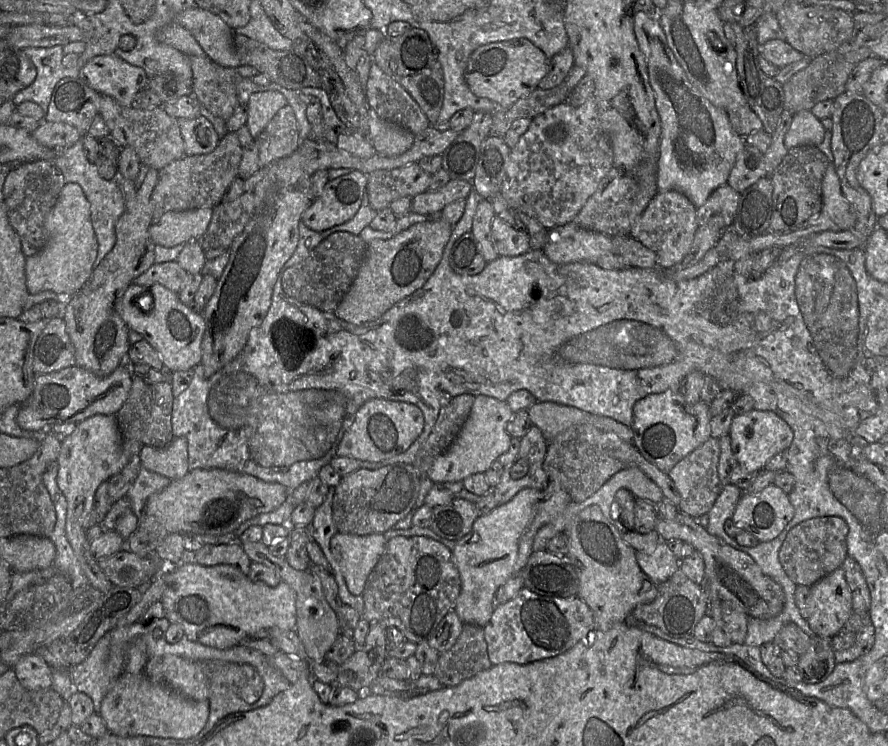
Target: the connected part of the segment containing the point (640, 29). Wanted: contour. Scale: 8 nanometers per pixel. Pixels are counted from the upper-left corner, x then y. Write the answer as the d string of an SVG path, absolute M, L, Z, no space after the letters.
M636 12L633 30L647 63L649 83L661 119L657 187L659 191L682 192L698 208L715 189L727 183L736 157L746 145L744 137L733 130L727 111L712 104L689 82L668 47L656 15Z

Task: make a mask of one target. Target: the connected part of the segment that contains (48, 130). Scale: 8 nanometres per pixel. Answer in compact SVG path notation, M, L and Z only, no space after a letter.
M47 121L40 122L31 135L41 145L55 150L69 148L83 136L69 124Z

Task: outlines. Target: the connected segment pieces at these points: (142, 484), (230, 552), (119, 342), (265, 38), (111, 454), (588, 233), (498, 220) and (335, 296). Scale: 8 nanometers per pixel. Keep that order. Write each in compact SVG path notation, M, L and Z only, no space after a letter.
M141 467L135 481L124 496L131 504L131 510L138 522L141 520L147 499L170 484L171 480Z
M240 543L203 544L199 550L184 550L180 558L180 564L200 564L203 566L228 564L237 567L245 575L249 572L250 563L251 560Z
M150 168L142 184L136 189L135 197L125 203L125 210L115 224L115 244L111 251L97 265L104 270L104 281L92 291L80 291L63 300L63 321L66 332L74 350L75 365L93 373L99 377L111 374L119 365L122 356L128 352L129 342L127 338L128 327L119 317L116 311L116 302L142 273L154 264L154 245L149 240L148 228L152 223L151 194L157 183L158 170Z
M265 12L257 18L251 18L245 26L236 28L234 33L263 43L272 50L292 48L292 42L276 29Z
M94 415L77 423L73 432L67 436L60 446L57 457L58 471L56 476L57 486L67 501L65 535L71 545L73 552L81 566L82 572L87 583L102 594L107 593L113 586L107 579L103 571L99 568L97 560L92 556L89 550L90 542L86 536L84 522L93 509L95 493L99 485L107 481L111 476L119 473L127 464L127 458L122 448L122 437L117 426L115 417L106 415Z
M569 222L548 230L543 252L555 264L574 262L596 264L601 256L612 251L613 237Z
M499 215L493 217L491 231L499 256L519 256L531 249L527 236Z
M334 232L314 247L301 262L284 270L281 276L284 293L320 311L334 312L357 273L367 249L360 235Z

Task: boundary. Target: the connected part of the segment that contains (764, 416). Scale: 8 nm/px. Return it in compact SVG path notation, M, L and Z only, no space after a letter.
M751 410L733 418L729 436L731 449L738 464L750 473L757 473L764 469L774 455L789 448L794 433L789 424L776 413L768 410Z

